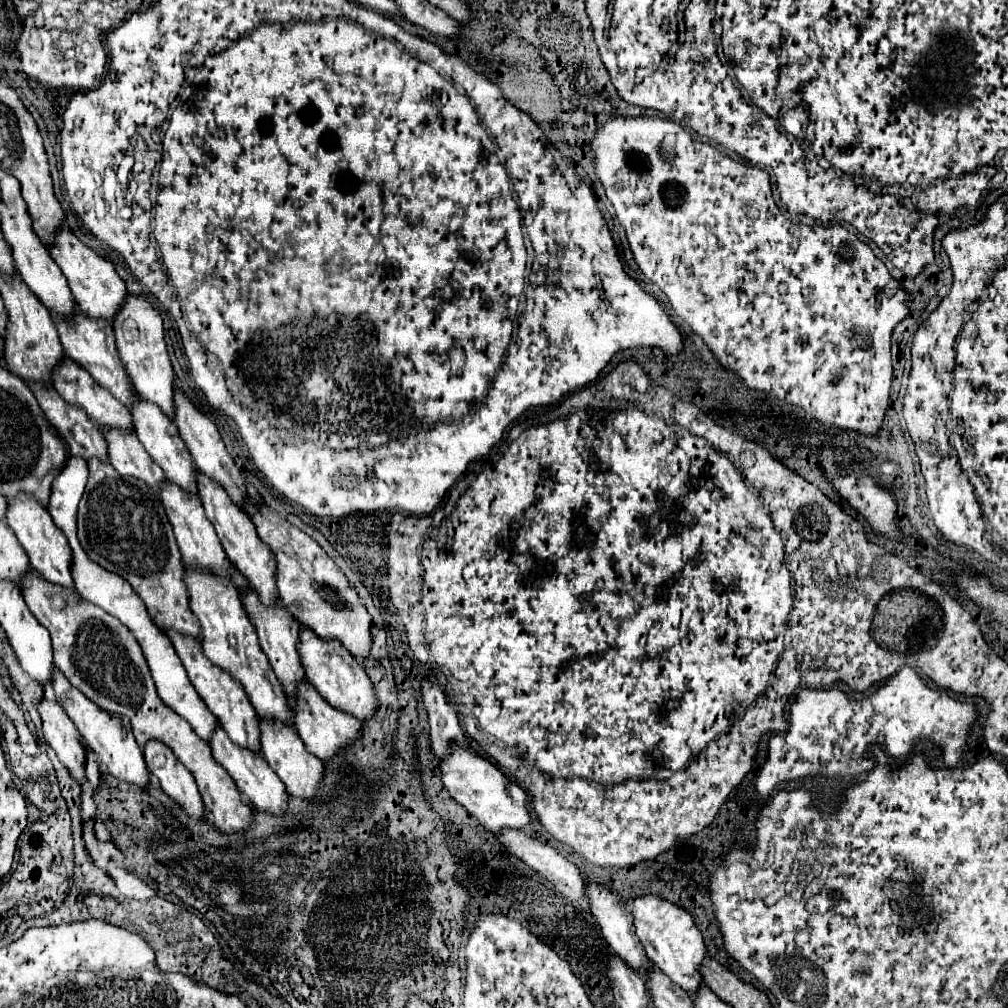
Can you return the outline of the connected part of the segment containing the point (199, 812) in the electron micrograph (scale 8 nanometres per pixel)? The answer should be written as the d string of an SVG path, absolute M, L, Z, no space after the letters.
M149 741L143 749L143 757L147 769L159 779L163 791L173 797L191 817L203 819L205 807L197 791L195 777L189 775L189 769L185 769L179 759L175 759L171 749L161 741Z

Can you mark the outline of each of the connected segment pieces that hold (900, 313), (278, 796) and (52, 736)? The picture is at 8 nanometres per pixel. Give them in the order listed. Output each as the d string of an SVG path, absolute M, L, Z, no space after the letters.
M615 117L607 121L601 129L597 129L591 151L595 155L595 171L605 187L605 193L609 201L615 207L617 219L623 225L631 251L635 255L635 261L639 269L669 297L675 313L685 319L697 335L703 337L703 341L709 345L713 355L729 367L733 373L737 373L749 389L759 389L773 393L775 397L799 405L815 419L837 425L841 429L853 429L867 435L877 435L881 421L885 417L887 405L889 405L889 387L891 387L891 331L899 321L903 321L909 313L907 303L911 301L911 295L907 295L903 289L899 289L897 281L891 279L885 263L875 257L873 249L863 243L853 231L838 224L825 227L817 225L797 225L783 217L777 203L771 195L771 183L765 169L751 169L747 165L741 165L727 157L717 147L712 147L706 142L697 141L692 138L681 125L667 123L663 119L623 119Z
M217 723L213 735L209 737L209 747L211 747L211 753L213 753L213 759L233 777L237 789L257 807L257 809L263 809L267 813L273 813L273 815L281 815L285 809L287 809L287 791L285 791L285 785L281 785L281 779L273 773L273 769L267 765L267 761L253 753L251 749L245 749L237 743L233 743L229 739L229 735L225 733L225 729Z
M43 699L39 701L37 711L43 721L43 735L47 743L55 749L59 761L69 769L71 777L81 783L85 779L85 747L77 727L57 701Z

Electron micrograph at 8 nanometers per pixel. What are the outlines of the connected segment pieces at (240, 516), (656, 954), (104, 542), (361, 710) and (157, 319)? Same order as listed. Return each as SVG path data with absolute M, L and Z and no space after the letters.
M197 473L195 479L197 479L197 495L203 503L205 517L215 527L215 533L217 533L227 557L231 559L231 563L257 589L263 603L275 603L275 601L281 603L281 599L277 597L277 585L273 581L273 557L269 557L269 549L265 549L265 545L261 545L261 539L257 539L257 531L253 529L249 517L231 501L227 491L219 483L215 483L213 479L209 479L203 473Z
M643 895L633 901L633 923L635 923L635 935L639 937L647 957L665 973L673 983L677 983L687 993L695 993L701 975L699 965L705 959L705 945L703 937L693 923L693 917L681 909L679 905L661 899L657 895Z
M97 457L89 459L87 467L89 481L77 513L81 547L95 563L131 583L157 627L173 627L201 639L197 619L189 609L181 553L159 493L135 477L121 477L109 463Z
M301 627L299 629L299 641L297 641L297 653L301 657L301 665L305 669L307 681L337 709L353 713L359 721L365 721L373 715L377 699L373 693L373 685L363 669L361 663L353 659L353 655L335 639L321 639L311 629Z
M127 293L121 311L113 317L113 331L117 353L137 393L147 401L159 405L167 417L173 417L173 367L163 339L161 315L143 297Z

